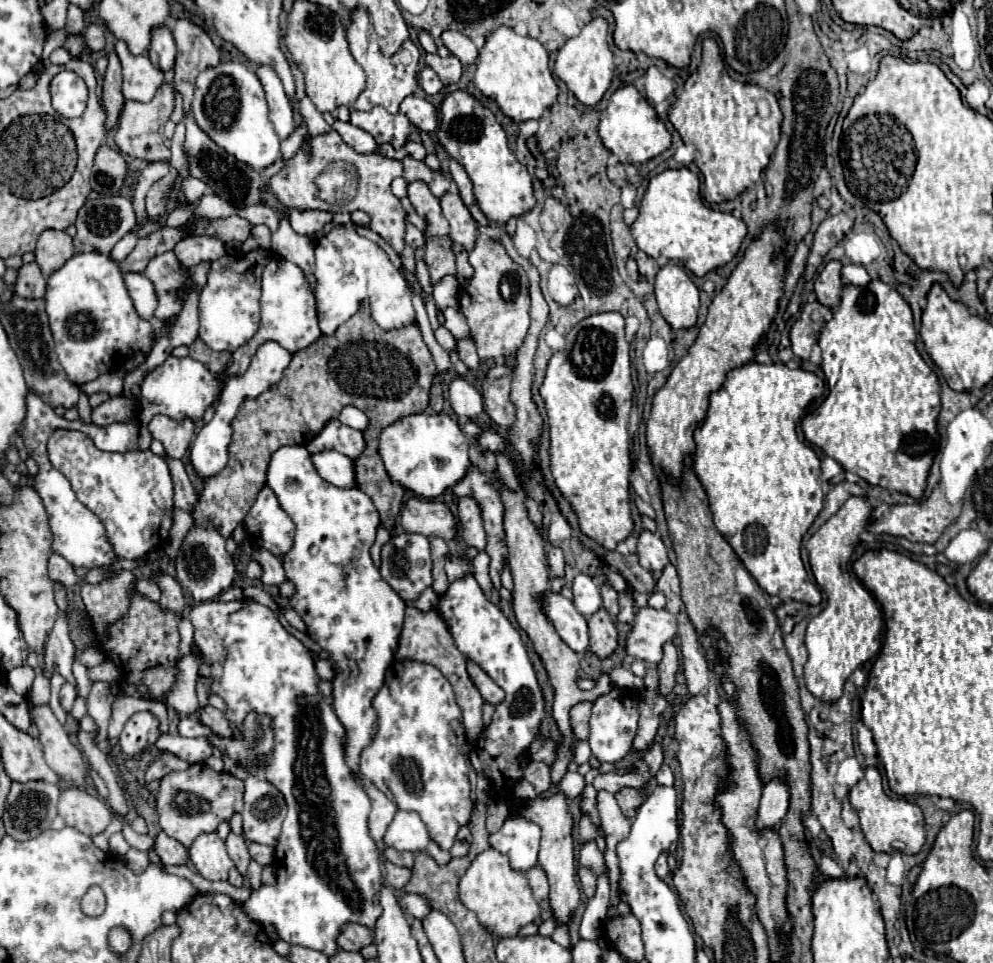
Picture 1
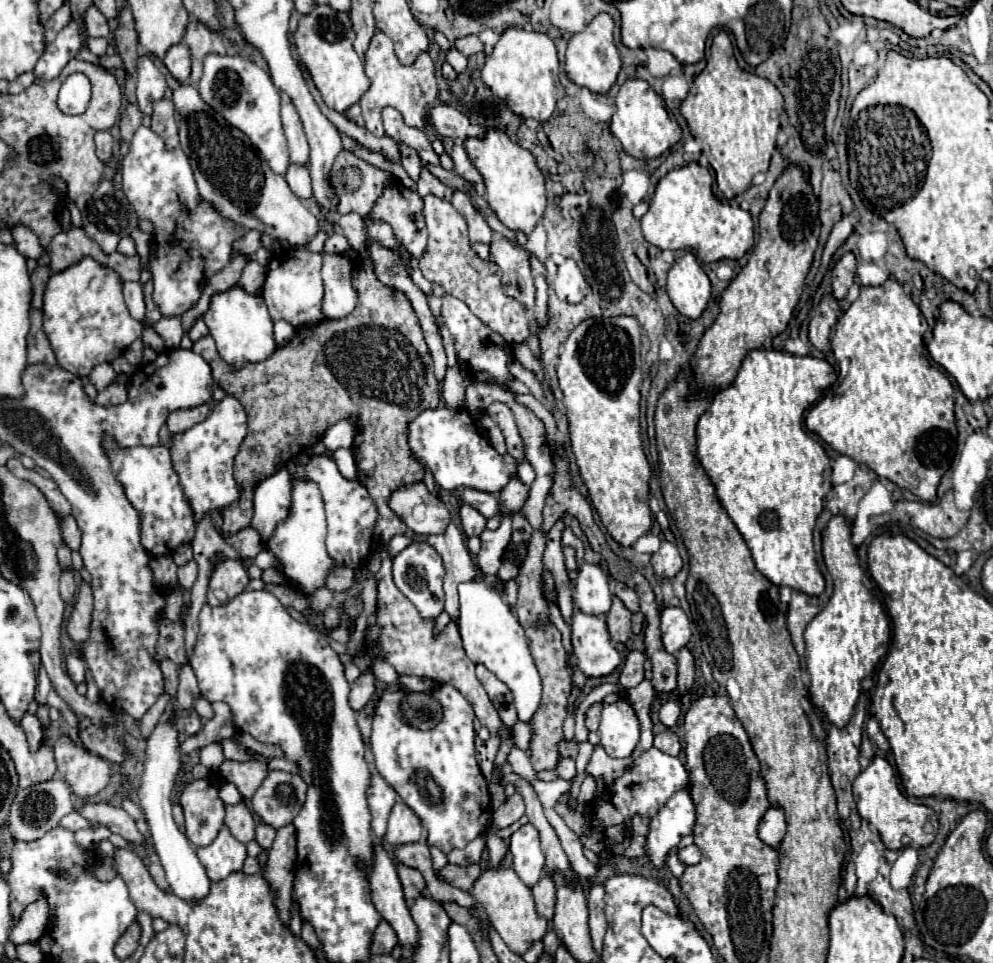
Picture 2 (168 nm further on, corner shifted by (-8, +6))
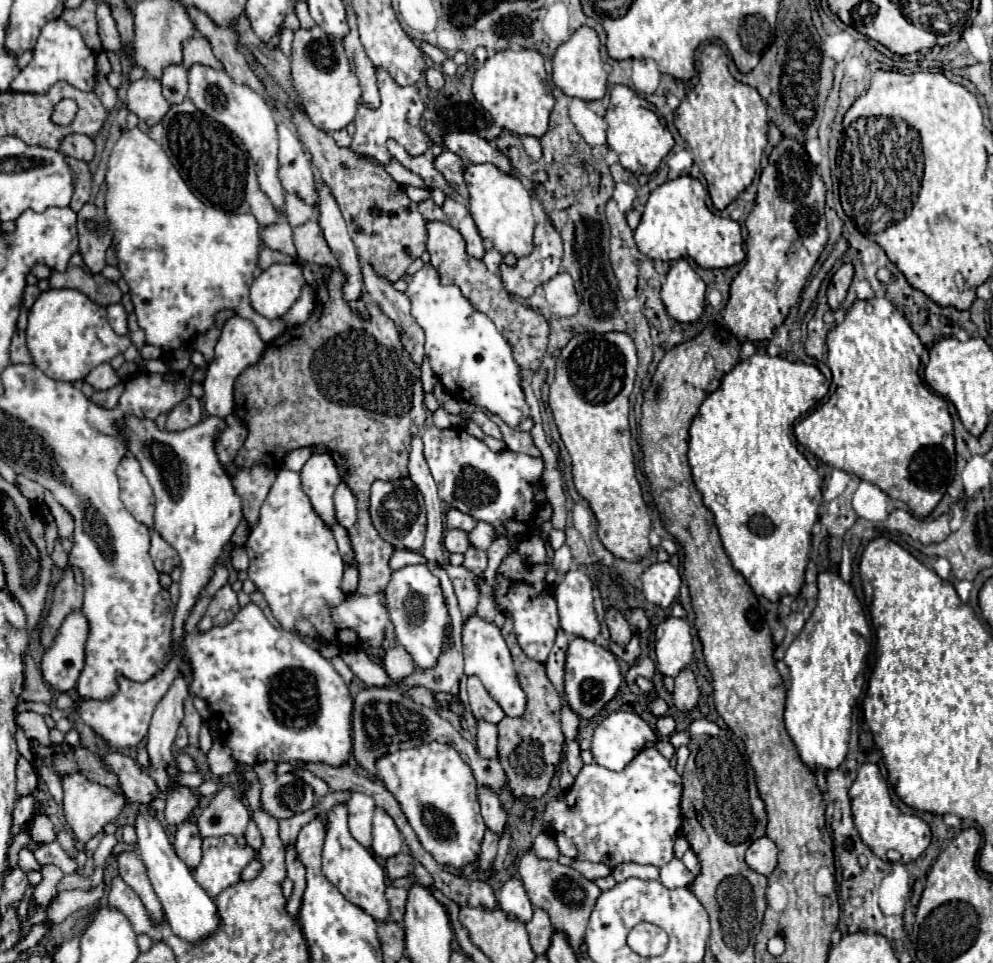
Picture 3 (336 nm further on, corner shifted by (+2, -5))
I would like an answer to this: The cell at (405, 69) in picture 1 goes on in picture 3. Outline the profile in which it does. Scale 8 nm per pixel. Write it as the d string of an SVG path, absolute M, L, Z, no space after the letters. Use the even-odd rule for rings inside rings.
M376 68L376 78L378 78L378 90L380 90L380 106L378 108L368 108L368 104L360 102L358 112L354 118L354 140L352 140L352 150L376 158L380 164L386 164L390 160L390 154L386 150L386 140L394 138L398 144L402 144L410 154L418 156L428 150L426 144L426 134L422 132L420 120L424 114L424 102L420 100L420 94L416 86L398 86L384 68Z

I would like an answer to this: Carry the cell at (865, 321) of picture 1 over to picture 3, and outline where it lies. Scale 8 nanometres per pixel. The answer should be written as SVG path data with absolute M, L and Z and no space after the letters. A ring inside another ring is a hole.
M874 296L872 300L856 300L852 304L852 308L848 310L846 318L842 324L834 326L830 332L828 332L828 368L832 370L832 380L836 384L836 390L834 394L828 398L826 404L822 404L820 408L816 408L812 414L808 414L804 420L800 420L796 426L794 426L794 436L796 440L806 446L816 458L820 458L822 462L834 466L834 468L840 468L844 472L850 472L862 480L868 480L872 484L876 484L882 492L886 492L890 498L896 498L896 500L902 500L906 502L912 512L918 516L918 518L926 518L934 506L940 502L940 498L946 494L946 488L948 484L952 482L954 478L954 432L952 432L952 418L950 418L950 412L948 412L948 402L938 396L936 392L932 392L928 386L922 384L922 378L918 374L920 370L920 358L918 354L912 350L912 346L922 346L920 338L914 334L914 330L910 328L910 324L906 322L906 318L882 296Z

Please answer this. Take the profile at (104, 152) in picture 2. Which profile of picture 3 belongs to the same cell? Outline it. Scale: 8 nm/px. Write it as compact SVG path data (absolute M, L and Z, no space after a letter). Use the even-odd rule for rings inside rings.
M70 134L64 142L62 142L62 150L68 154L68 156L74 156L78 160L84 160L84 162L90 162L94 158L94 142L88 138L88 136L82 136L82 134Z

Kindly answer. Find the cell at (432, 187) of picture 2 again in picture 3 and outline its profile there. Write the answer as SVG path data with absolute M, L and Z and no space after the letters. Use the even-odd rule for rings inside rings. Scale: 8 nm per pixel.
M432 198L420 202L418 208L420 208L420 214L424 216L424 220L444 220L444 212L442 212L442 208L436 206Z

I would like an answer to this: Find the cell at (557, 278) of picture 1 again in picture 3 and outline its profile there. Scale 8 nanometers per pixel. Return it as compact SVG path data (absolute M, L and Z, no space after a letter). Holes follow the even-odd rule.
M560 272L546 282L544 294L556 316L562 318L562 316L572 316L578 312L578 296L572 286L572 278L566 272Z

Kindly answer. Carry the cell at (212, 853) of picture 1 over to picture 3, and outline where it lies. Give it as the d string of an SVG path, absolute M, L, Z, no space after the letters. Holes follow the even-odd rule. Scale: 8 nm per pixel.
M234 836L204 838L202 862L192 870L192 876L214 898L224 888L240 882L240 872L252 858L254 850L238 846Z

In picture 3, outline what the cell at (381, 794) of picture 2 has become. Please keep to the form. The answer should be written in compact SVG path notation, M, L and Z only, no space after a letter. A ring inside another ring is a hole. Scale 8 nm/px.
M354 792L352 798L346 802L348 808L348 826L352 836L364 846L372 846L372 816L376 810L374 798L364 792Z

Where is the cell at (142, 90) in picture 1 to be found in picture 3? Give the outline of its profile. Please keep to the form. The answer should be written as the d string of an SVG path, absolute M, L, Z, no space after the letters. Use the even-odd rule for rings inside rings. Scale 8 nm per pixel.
M140 78L128 86L126 94L128 110L134 112L148 126L154 126L168 112L170 104L162 96L160 82L156 78Z

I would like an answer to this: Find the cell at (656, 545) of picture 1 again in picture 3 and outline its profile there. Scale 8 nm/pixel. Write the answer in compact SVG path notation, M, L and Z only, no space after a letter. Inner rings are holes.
M656 562L642 574L642 590L648 602L670 608L680 590L680 574L670 562Z

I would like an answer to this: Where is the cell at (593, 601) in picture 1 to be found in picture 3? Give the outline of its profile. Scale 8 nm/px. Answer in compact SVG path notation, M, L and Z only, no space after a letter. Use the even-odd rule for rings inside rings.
M570 570L562 584L556 586L560 628L572 636L594 640L600 632L600 622L594 610L592 582L582 570Z

